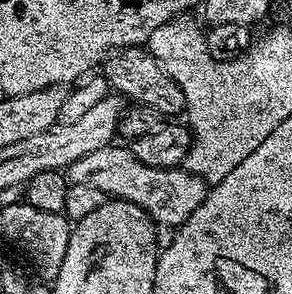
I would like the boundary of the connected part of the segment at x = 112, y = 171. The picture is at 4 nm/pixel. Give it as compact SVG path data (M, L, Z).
M113 142L102 146L102 150L94 150L91 154L78 158L66 169L67 179L78 186L92 186L102 190L105 197L129 200L131 204L143 208L161 225L185 224L200 209L206 199L206 184L201 177L180 166L155 168L147 165L135 156L131 147L119 148L118 145L119 143Z

